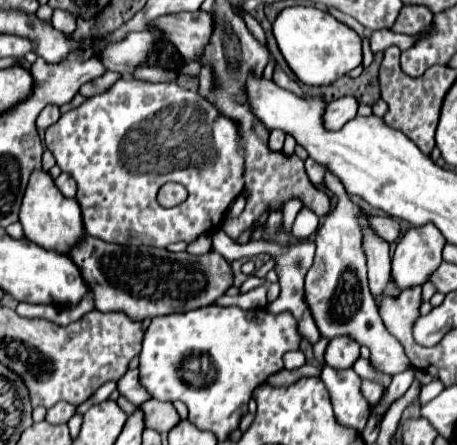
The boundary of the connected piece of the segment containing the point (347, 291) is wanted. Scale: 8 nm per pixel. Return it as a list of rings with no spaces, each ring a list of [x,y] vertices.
[[[326,169],[324,177],[326,187],[338,197],[338,205],[326,215],[324,225],[316,231],[316,243],[318,243],[318,255],[314,257],[312,267],[306,273],[304,279],[304,301],[316,321],[316,327],[320,329],[322,337],[328,341],[334,337],[350,335],[350,339],[358,341],[360,345],[366,345],[370,349],[370,363],[388,375],[402,373],[406,367],[410,367],[408,357],[404,355],[402,345],[386,331],[380,315],[376,299],[370,295],[368,289],[368,277],[366,277],[366,255],[362,251],[362,233],[358,227],[358,207],[350,201],[350,195],[346,195],[346,189],[342,187],[342,181]]]

